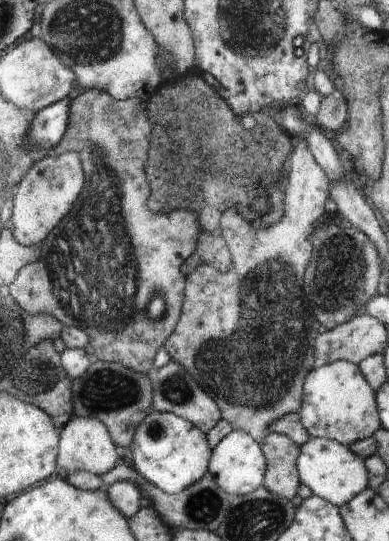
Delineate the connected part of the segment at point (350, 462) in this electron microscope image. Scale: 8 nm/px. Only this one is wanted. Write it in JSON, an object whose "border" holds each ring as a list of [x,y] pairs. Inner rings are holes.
{"border":[[[309,437],[302,445],[301,456],[297,458],[297,470],[301,474],[302,484],[308,486],[313,495],[339,507],[352,501],[370,486],[366,462],[349,447],[334,439]]]}

